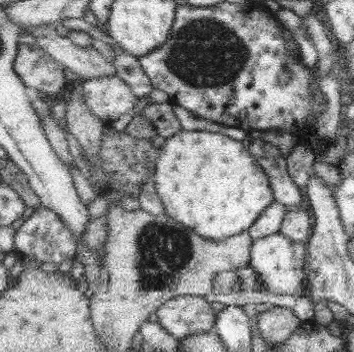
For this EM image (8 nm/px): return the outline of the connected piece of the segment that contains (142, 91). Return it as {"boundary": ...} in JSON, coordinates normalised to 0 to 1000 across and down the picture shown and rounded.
{"boundary":[[[347,148],[345,153],[331,151],[328,159],[331,170],[319,176],[325,193],[333,196],[328,213],[336,213],[336,219],[364,239],[381,270],[393,276],[421,273],[435,247],[424,219],[401,196],[393,165],[359,148]]]}

